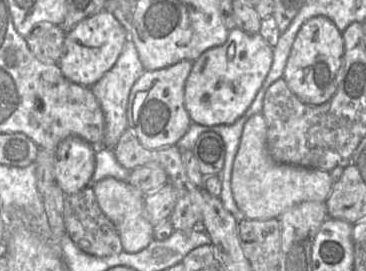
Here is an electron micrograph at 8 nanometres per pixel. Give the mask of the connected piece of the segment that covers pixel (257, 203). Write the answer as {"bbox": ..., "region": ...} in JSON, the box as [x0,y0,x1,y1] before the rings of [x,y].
{"bbox":[231,113,333,219],"region":[[[263,113],[250,117],[244,125],[232,169],[231,188],[234,201],[245,219],[278,218],[302,202],[325,202],[333,188],[326,170],[276,162],[267,148],[267,126]]]}

